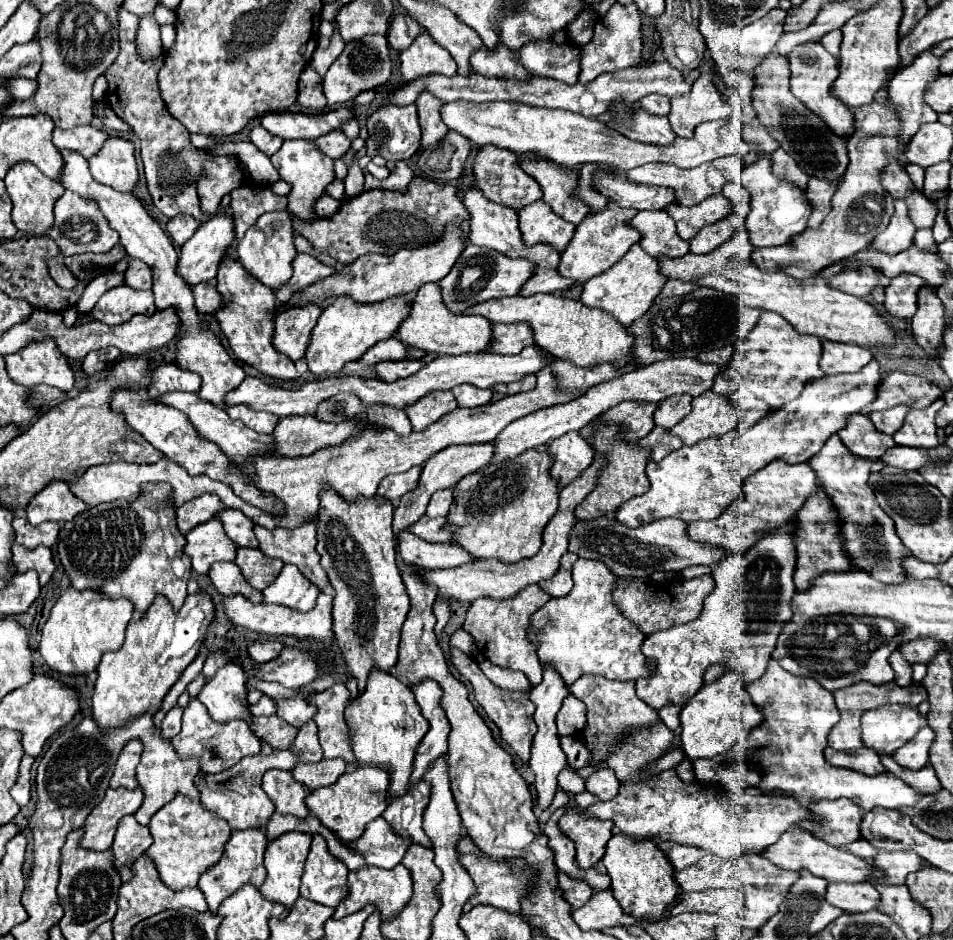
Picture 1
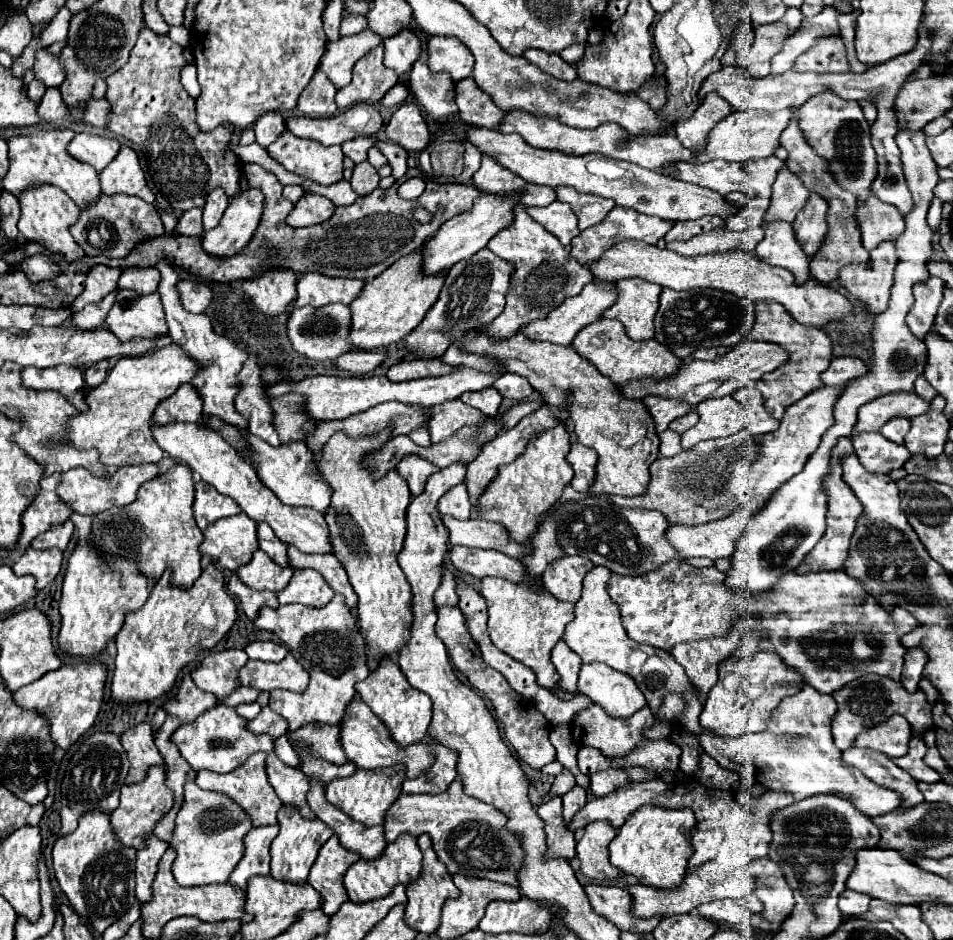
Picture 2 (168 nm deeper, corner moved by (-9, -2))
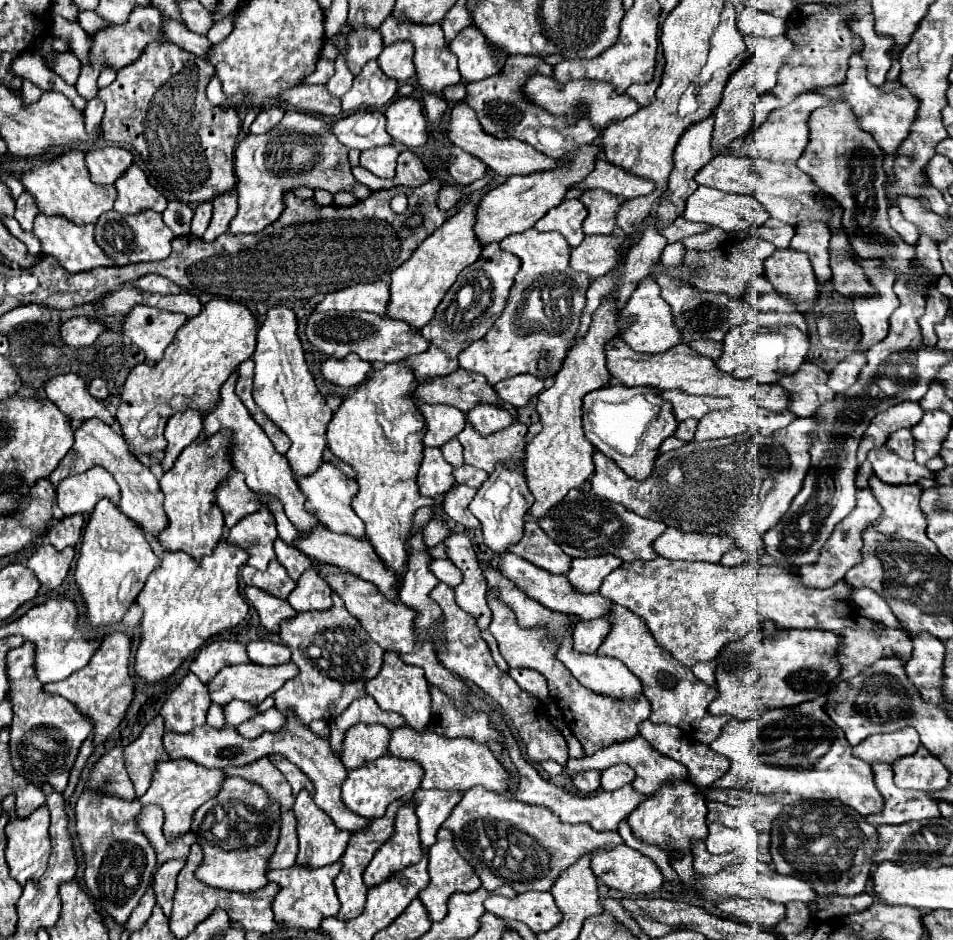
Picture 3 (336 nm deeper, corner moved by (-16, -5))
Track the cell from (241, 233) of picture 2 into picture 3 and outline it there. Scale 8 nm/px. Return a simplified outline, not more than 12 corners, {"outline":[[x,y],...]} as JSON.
{"outline":[[288,110],[234,152],[232,234],[260,232],[300,186],[372,191],[318,116]]}

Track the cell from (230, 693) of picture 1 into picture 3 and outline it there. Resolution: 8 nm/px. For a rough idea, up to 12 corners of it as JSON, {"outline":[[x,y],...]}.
{"outline":[[208,642],[190,670],[210,682],[224,666],[250,662],[246,646]]}

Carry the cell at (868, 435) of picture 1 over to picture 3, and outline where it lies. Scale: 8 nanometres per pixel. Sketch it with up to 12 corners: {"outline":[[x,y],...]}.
{"outline":[[888,448],[868,454],[876,476],[892,486],[936,478],[914,460]]}

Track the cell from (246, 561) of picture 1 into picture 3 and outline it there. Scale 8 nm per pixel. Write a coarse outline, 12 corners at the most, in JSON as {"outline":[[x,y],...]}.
{"outline":[[278,560],[266,572],[252,566],[242,568],[248,586],[266,590],[276,598],[288,598],[294,580]]}

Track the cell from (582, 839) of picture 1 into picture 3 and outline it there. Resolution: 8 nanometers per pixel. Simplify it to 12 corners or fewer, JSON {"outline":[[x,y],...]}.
{"outline":[[628,846],[598,850],[606,886],[648,896],[664,884],[654,860]]}

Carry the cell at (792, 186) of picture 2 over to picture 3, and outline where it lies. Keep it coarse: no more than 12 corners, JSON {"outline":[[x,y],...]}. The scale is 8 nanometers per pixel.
{"outline":[[766,222],[754,230],[778,250],[788,248],[794,228]]}

